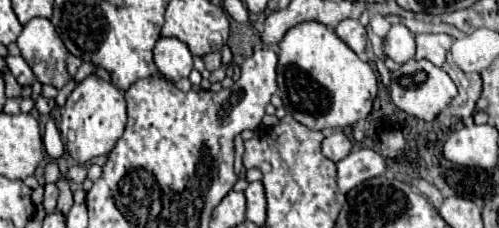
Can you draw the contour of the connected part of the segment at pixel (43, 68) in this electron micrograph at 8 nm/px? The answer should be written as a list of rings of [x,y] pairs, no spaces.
[[[48,18],[30,20],[16,44],[22,52],[22,58],[32,66],[42,84],[52,84],[60,90],[70,80],[70,74],[66,72],[68,50]]]

